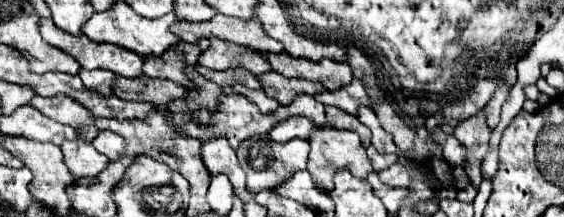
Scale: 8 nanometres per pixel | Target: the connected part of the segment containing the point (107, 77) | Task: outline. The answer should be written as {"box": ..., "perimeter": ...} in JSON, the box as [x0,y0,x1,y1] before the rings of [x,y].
{"box":[79,69,115,95],"perimeter":[[[81,69],[79,77],[85,83],[85,87],[89,87],[93,91],[101,91],[101,95],[113,95],[113,85],[115,85],[113,73],[105,71],[105,69],[95,69],[95,71]]]}

